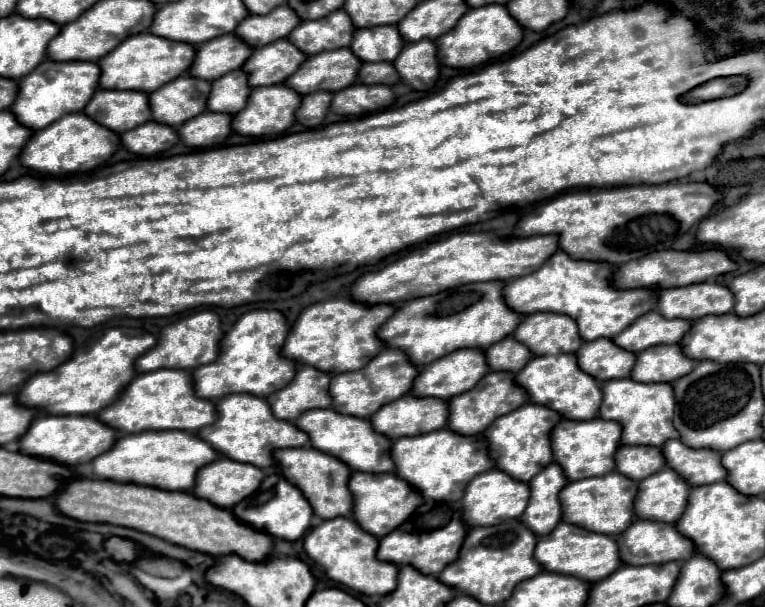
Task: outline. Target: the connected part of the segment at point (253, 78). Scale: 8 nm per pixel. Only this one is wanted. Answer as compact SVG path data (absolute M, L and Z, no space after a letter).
M280 39L272 45L254 49L242 69L248 73L248 83L252 87L268 87L284 83L306 59L308 55L302 53L292 41Z

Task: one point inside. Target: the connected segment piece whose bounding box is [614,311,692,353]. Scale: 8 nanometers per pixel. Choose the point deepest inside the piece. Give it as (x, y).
(652, 329)

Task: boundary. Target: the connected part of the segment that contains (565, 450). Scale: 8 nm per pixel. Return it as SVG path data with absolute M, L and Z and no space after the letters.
M596 417L590 421L562 419L552 431L554 461L564 469L564 475L570 481L578 481L586 477L600 477L616 469L614 455L620 447L620 439L622 439L622 425L616 421L604 421L602 417Z

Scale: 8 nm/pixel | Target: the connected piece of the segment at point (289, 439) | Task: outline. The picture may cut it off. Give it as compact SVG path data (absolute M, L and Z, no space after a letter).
M252 395L222 397L216 403L216 409L218 409L218 419L212 425L202 427L198 431L198 437L208 441L216 451L220 451L220 455L232 457L234 461L244 461L260 469L270 469L276 465L274 449L304 447L310 441L308 433L298 429L294 423L276 419L272 407L264 397L252 397Z

